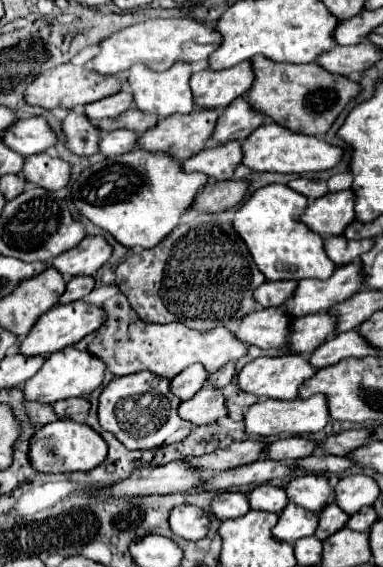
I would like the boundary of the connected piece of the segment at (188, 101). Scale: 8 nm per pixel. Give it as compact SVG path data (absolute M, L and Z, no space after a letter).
M175 61L173 67L169 67L167 71L153 71L147 65L139 63L139 65L129 69L127 79L129 79L129 85L133 89L135 107L163 119L163 117L169 117L173 113L191 113L195 109L193 93L189 87L189 77L191 77L191 65L183 63L183 61Z

